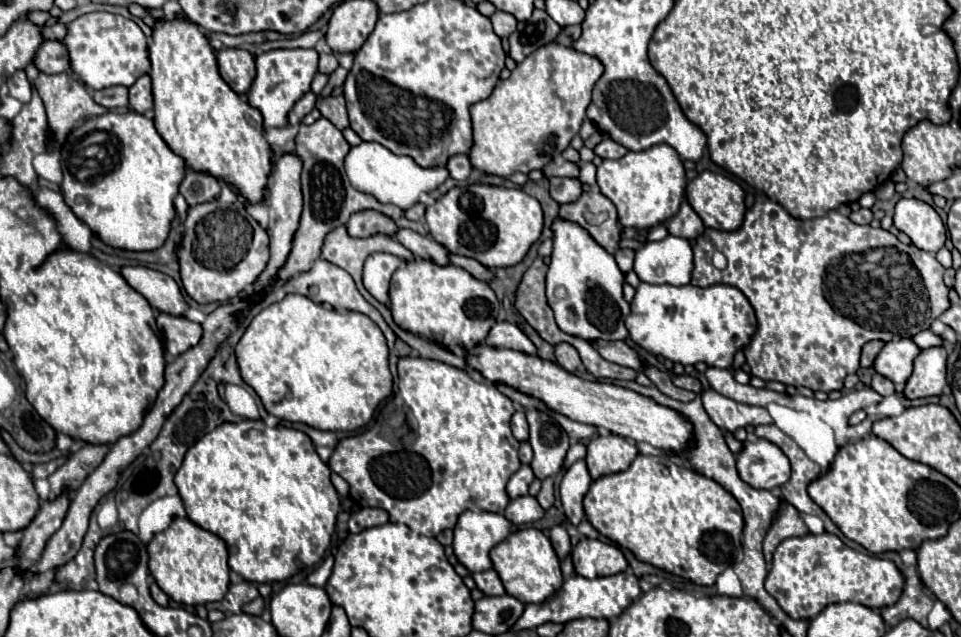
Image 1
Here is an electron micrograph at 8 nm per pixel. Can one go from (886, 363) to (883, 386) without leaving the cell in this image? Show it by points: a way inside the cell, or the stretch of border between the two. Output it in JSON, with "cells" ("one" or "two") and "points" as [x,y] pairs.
{"cells":"two","points":[[876,372],[883,375],[883,377],[890,379],[896,385],[896,388],[898,390]]}

